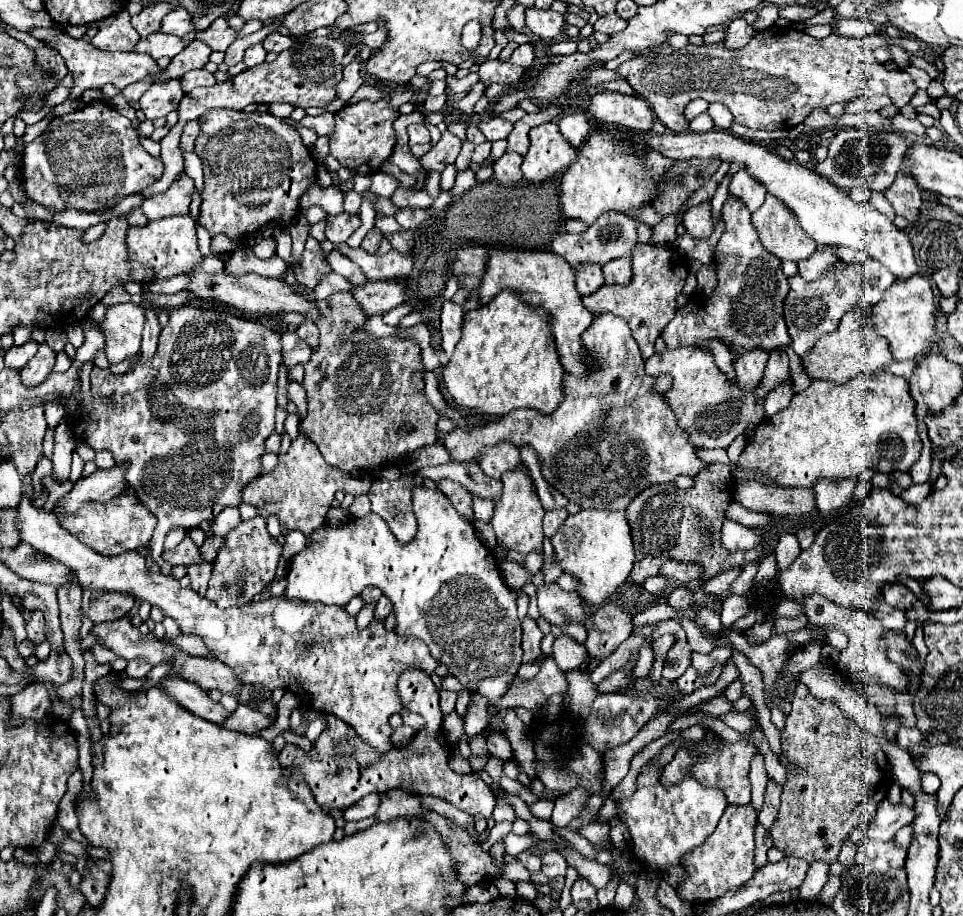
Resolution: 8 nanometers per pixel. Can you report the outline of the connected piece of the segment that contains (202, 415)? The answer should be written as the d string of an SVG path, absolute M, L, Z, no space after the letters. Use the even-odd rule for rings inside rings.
M189 304L175 309L175 313L169 315L169 323L163 327L161 335L159 335L159 349L157 355L145 363L137 363L135 369L131 373L125 375L115 375L107 369L99 369L93 367L91 371L91 391L93 391L93 407L79 407L77 413L71 417L71 423L75 425L75 435L83 437L95 451L109 447L115 461L129 461L129 469L127 469L127 481L129 485L135 489L135 495L153 511L153 515L159 519L157 525L157 533L155 533L155 541L151 543L151 551L153 551L153 559L157 561L161 557L163 551L163 541L167 537L167 533L173 527L183 527L183 529L193 529L197 527L203 519L213 519L219 515L219 511L227 505L239 505L241 503L241 489L255 479L257 475L261 475L261 465L259 465L259 457L265 453L263 443L265 439L275 431L275 397L277 397L277 373L279 373L279 363L281 363L281 335L273 329L267 329L261 323L253 323L241 317L235 317L227 311L221 311L215 307L196 307ZM103 397L113 399L113 403L105 403Z

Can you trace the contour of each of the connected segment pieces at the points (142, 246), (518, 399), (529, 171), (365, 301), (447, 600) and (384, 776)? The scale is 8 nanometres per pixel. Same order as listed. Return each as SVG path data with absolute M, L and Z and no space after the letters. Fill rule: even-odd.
M189 215L149 221L145 227L129 227L127 231L129 263L133 263L133 281L153 283L157 280L189 274L205 259L197 245L195 221Z
M501 291L487 305L465 313L461 339L449 363L443 367L443 381L451 397L459 405L487 415L507 415L509 411L521 407L537 409L541 413L553 413L557 409L557 403L561 403L563 399L563 379L565 369L561 367L553 335L549 331L549 313L541 311L541 307L535 309L527 303L521 303L521 299L513 295L513 291Z
M555 121L531 129L529 139L531 147L523 157L521 171L531 183L539 183L547 177L553 177L561 169L569 167L577 157L577 149L565 143L565 137L561 135Z
M401 279L369 281L363 287L357 287L353 297L363 307L367 317L383 315L407 299L407 279L405 283L401 283Z
M417 485L417 491L413 491L413 513L417 515L417 535L409 541L409 543L399 543L399 539L389 531L389 525L385 523L385 519L381 519L381 515L377 513L369 513L361 519L351 519L349 523L341 525L341 527L321 527L317 529L313 535L307 537L307 547L297 553L293 559L291 559L291 565L289 565L289 573L285 577L287 581L287 587L285 587L285 597L289 599L301 599L301 601L321 601L321 603L327 603L327 605L347 605L349 599L353 595L359 595L367 585L375 585L379 587L393 603L393 611L397 615L397 627L395 631L401 633L401 635L417 635L421 641L425 641L431 649L431 655L439 661L439 663L445 663L449 667L449 673L453 673L459 683L463 687L467 687L471 693L479 693L483 697L489 699L489 725L497 725L497 721L503 723L503 719L499 719L499 709L495 707L495 701L505 695L517 675L517 669L521 665L521 657L523 657L523 649L521 649L521 621L517 617L517 605L515 605L515 591L509 589L501 577L501 571L497 569L497 561L493 557L493 553L481 543L481 539L477 537L473 525L469 521L465 521L461 515L457 515L457 511L453 509L453 505L449 503L449 499L445 495L441 495L441 491L435 491L435 489L427 489L423 485Z
M413 667L401 671L401 679L397 683L397 693L401 695L403 707L411 713L423 716L425 725L415 733L403 749L393 749L389 755L377 755L369 743L357 739L353 727L341 723L337 717L327 717L327 727L313 743L311 751L303 751L299 747L285 747L281 751L281 763L295 763L301 767L305 781L309 783L315 801L321 807L337 807L347 809L357 803L361 797L369 793L385 793L401 787L403 791L413 791L415 795L435 795L451 801L455 807L469 815L481 815L489 819L495 809L495 797L489 785L477 775L461 775L449 767L449 751L443 739L441 721L443 713L439 709L439 691L431 677L425 671L417 671Z

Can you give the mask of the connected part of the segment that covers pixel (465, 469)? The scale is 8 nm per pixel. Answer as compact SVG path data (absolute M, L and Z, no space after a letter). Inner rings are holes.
M445 463L445 465L437 465L437 467L427 467L423 471L417 473L419 479L453 479L457 483L461 483L469 493L495 501L501 497L501 481L497 479L489 479L479 467L477 463Z

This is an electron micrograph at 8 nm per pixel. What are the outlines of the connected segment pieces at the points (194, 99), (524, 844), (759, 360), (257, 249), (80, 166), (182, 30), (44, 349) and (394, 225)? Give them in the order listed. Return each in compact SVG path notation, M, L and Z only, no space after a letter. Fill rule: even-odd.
M307 37L305 41L295 43L287 51L279 53L273 63L261 63L257 67L245 69L237 77L231 77L225 83L215 83L213 87L195 87L185 93L179 103L179 125L183 127L187 121L205 115L205 111L213 107L227 107L235 111L243 111L251 103L291 103L295 107L325 107L333 99L337 99L337 83L343 79L343 57L347 53L347 45L335 37Z
M509 833L509 835L503 837L503 843L507 845L507 853L509 853L509 855L519 855L519 853L523 853L525 849L533 847L533 841L535 841L535 839L531 839L529 835L519 837L519 835L515 835L515 833Z
M755 349L735 355L733 369L743 389L753 389L763 379L763 369L767 359L769 359L769 353L755 351Z
M273 238L262 239L260 243L253 246L252 251L259 259L268 259L276 251L276 241Z
M103 101L87 103L83 109L77 109L69 115L51 119L47 129L25 147L23 167L21 167L25 193L31 201L35 201L47 209L53 209L53 211L81 209L81 211L95 213L95 215L103 215L105 211L113 209L127 195L145 189L147 185L157 181L161 177L161 173L163 173L161 159L151 157L141 147L139 135L133 129L131 121Z
M177 7L169 15L165 15L161 31L177 35L177 37L185 37L189 31L193 31L193 21L191 19L193 19L193 15L189 15L189 11L185 11L183 7Z
M47 343L39 345L39 351L33 359L27 361L27 365L21 369L21 379L27 387L33 387L37 383L41 383L41 379L46 379L52 371L55 364L56 353L51 351L51 347Z
M383 216L381 218L376 217L375 228L379 229L383 235L393 233L400 228L399 223L394 216Z

